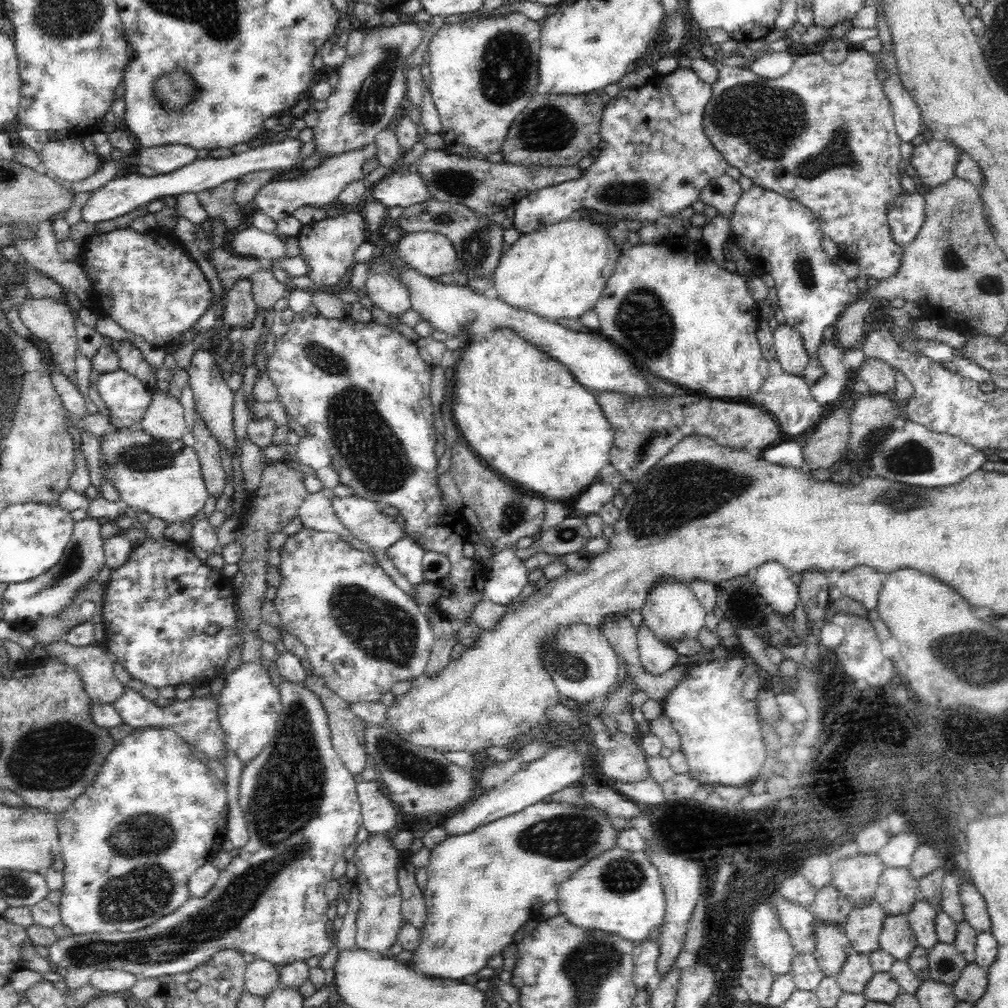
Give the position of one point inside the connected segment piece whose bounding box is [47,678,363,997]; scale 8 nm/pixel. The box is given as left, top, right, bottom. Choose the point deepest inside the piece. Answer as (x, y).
(301, 805)

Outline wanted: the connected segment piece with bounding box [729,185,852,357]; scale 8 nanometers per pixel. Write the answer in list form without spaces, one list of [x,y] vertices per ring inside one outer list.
[[[753,185],[750,190],[742,191],[729,223],[732,240],[759,265],[762,274],[774,278],[785,324],[798,330],[806,351],[816,357],[824,330],[835,325],[852,301],[849,279],[840,269],[840,263],[835,264],[822,247],[820,221],[796,199]]]

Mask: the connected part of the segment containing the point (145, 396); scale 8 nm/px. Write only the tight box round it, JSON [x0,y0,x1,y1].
[97,368,153,430]

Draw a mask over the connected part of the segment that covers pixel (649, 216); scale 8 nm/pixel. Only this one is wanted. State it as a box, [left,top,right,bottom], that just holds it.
[512,68,728,234]

